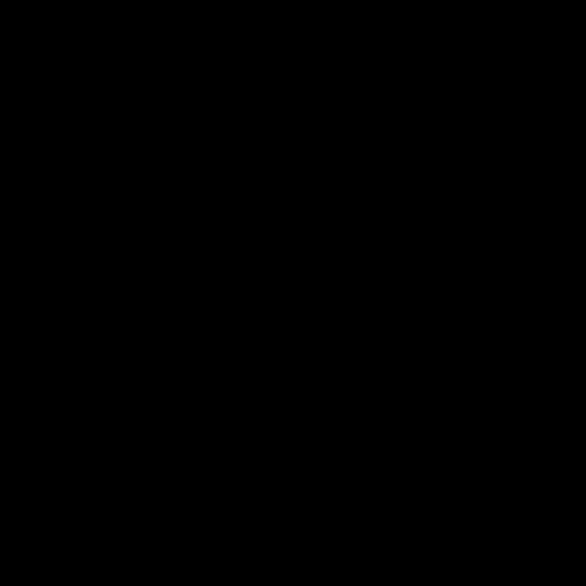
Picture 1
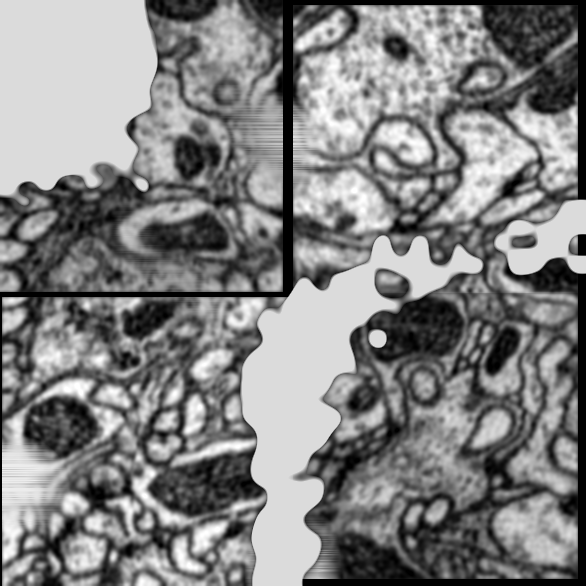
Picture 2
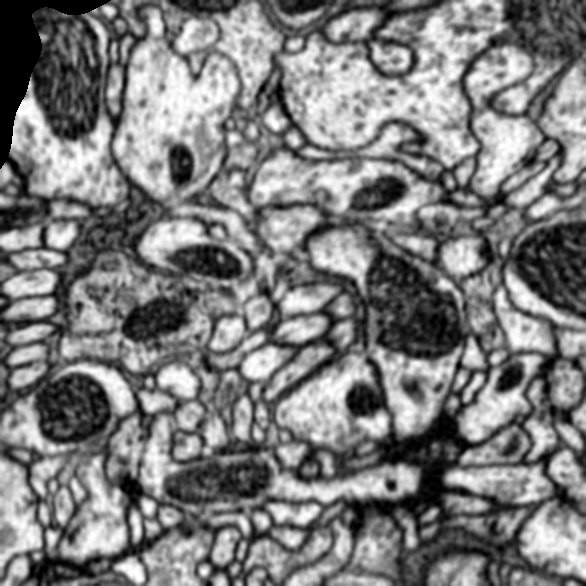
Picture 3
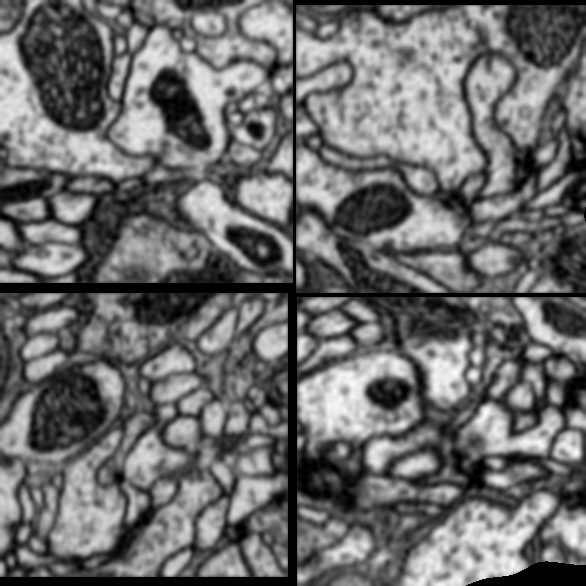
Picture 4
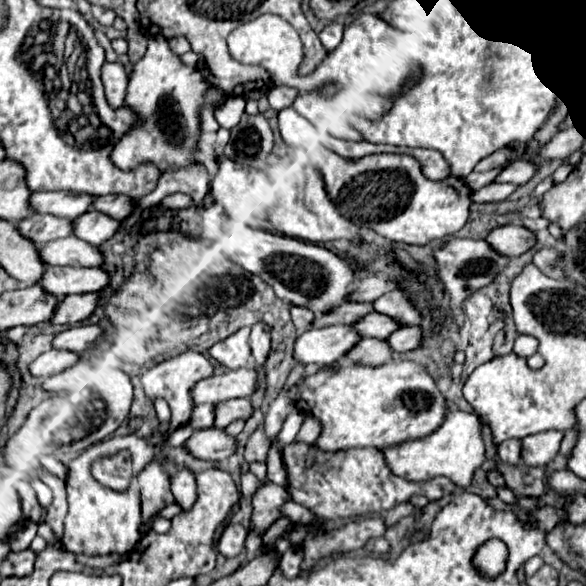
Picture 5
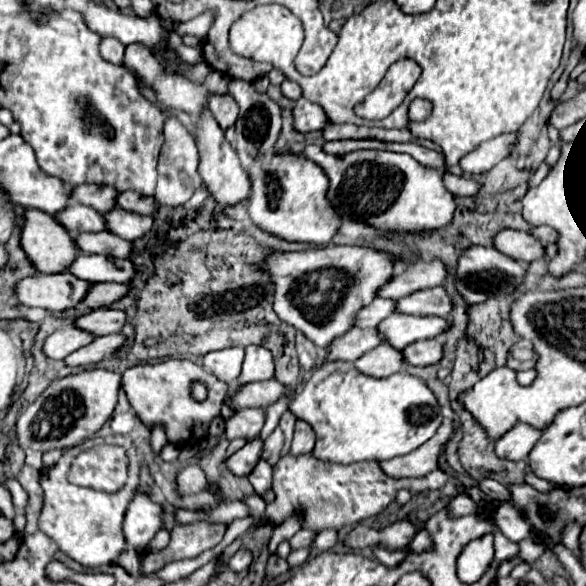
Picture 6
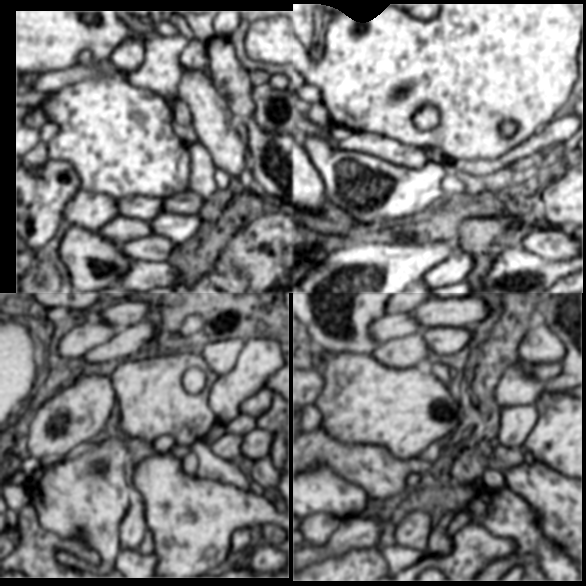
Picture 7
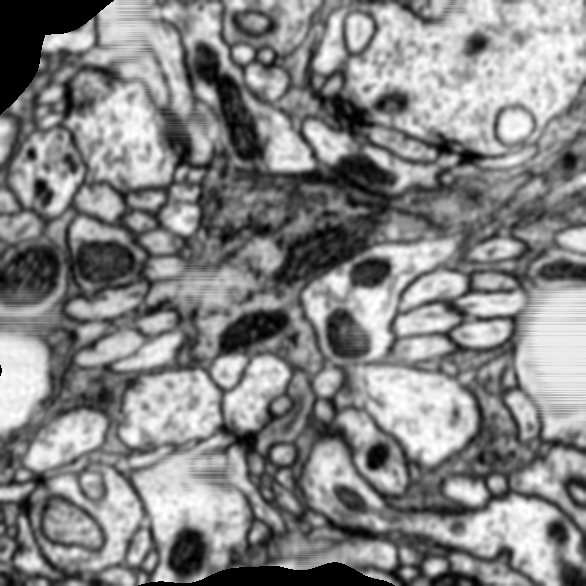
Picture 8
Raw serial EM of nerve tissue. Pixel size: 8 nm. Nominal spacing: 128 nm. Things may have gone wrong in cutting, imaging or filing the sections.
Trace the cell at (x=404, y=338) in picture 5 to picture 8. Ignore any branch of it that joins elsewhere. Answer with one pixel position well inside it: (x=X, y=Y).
(x=488, y=333)

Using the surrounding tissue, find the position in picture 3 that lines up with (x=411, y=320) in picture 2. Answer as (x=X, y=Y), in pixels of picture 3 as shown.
(x=405, y=309)

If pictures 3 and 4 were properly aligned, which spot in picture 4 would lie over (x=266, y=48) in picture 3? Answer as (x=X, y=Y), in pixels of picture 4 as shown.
(x=280, y=32)

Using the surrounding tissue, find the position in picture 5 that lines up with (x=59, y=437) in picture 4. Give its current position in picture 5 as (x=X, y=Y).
(x=63, y=436)

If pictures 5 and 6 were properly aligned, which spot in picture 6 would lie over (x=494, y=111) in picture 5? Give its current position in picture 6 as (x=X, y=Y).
(x=477, y=111)

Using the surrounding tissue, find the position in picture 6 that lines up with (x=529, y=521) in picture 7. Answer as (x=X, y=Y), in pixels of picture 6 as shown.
(x=521, y=523)

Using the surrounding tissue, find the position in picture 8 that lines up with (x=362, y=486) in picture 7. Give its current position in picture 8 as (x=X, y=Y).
(x=366, y=499)

